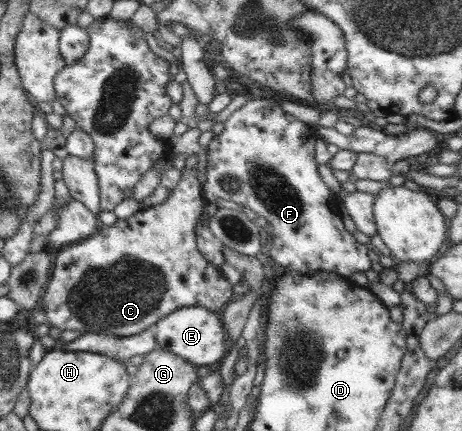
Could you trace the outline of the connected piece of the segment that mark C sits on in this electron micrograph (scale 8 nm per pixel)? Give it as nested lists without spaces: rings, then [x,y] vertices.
[[[184,167],[178,185],[170,190],[164,202],[142,208],[125,220],[118,219],[114,225],[101,225],[93,236],[66,246],[56,255],[49,284],[39,305],[46,313],[48,324],[62,331],[134,336],[152,329],[160,319],[182,307],[200,306],[220,313],[232,298],[233,286],[197,248],[196,224],[208,202],[196,170],[198,167]]]

